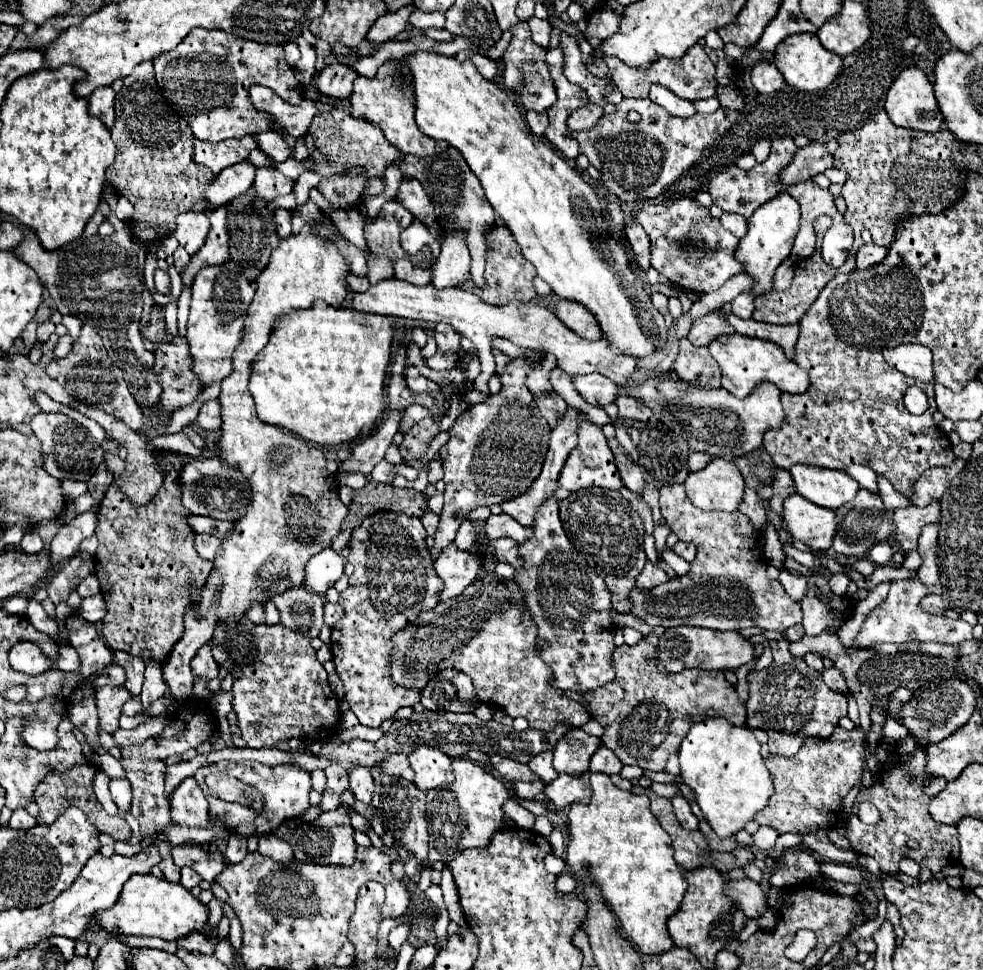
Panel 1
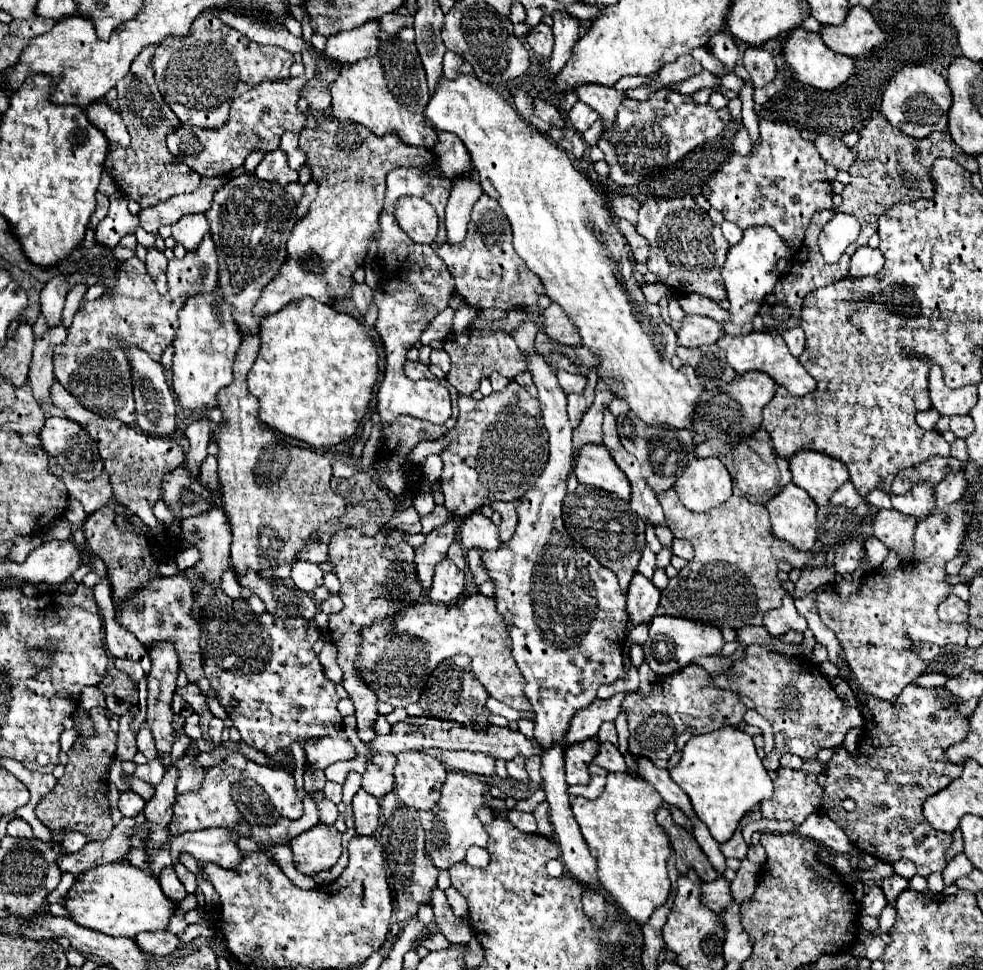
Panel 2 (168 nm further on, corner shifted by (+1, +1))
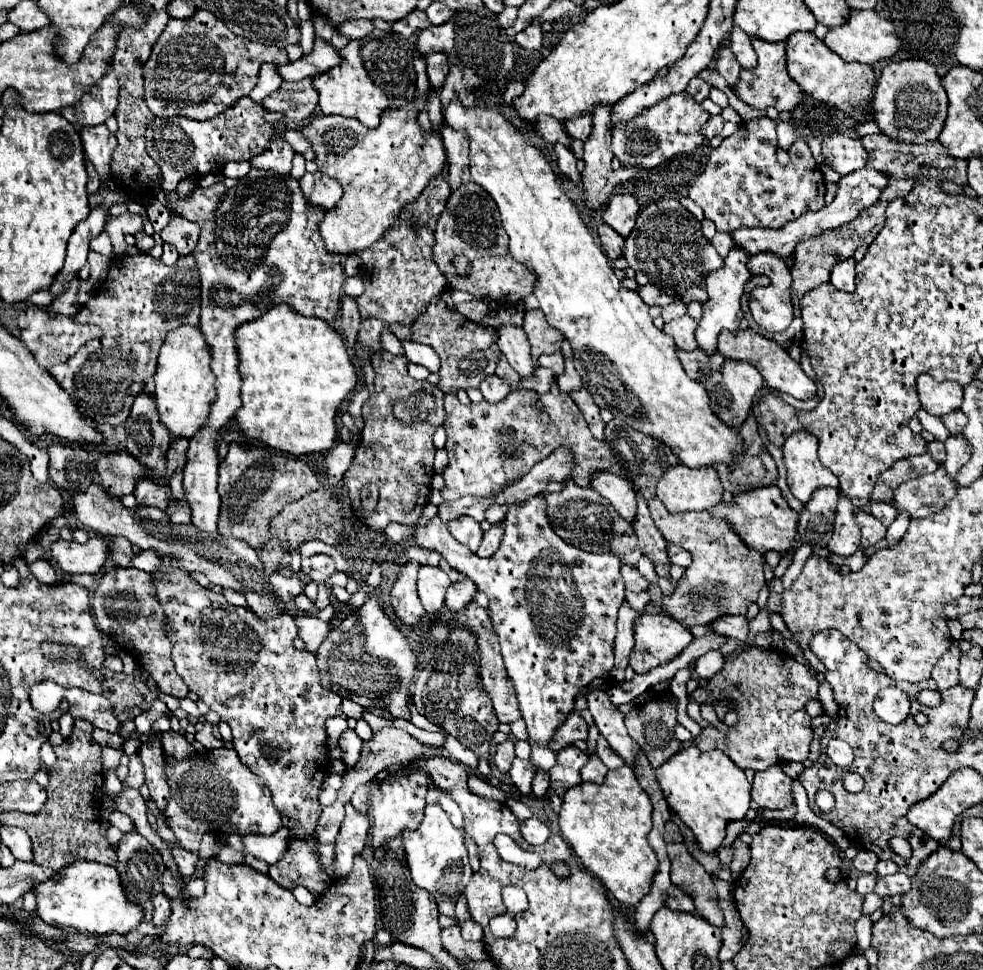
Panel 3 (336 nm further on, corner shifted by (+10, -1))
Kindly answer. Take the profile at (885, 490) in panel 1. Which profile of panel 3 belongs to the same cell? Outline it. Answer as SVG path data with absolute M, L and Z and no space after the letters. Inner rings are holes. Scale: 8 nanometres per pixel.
M938 466L936 472L898 486L894 492L894 506L896 510L908 510L912 518L926 518L944 510L956 494L958 484L946 474L944 466Z

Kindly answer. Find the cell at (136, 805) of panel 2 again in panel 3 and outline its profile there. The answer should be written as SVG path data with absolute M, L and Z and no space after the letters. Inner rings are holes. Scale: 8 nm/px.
M118 810L110 816L110 824L112 824L112 826L116 826L116 828L118 828L120 832L124 832L124 834L126 834L126 832L134 832L134 830L136 830L136 828L134 828L134 824L130 822L130 818L126 818L126 816L124 816L122 812L118 812Z

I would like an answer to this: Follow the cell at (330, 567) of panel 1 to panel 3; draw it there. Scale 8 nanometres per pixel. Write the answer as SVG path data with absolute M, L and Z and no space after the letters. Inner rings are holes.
M274 572L274 574L270 574L268 582L270 582L270 586L272 586L272 594L274 594L280 602L290 602L290 600L294 600L294 598L302 592L302 586L300 586L300 582L298 582L296 576L284 578L284 576L280 576L278 572Z

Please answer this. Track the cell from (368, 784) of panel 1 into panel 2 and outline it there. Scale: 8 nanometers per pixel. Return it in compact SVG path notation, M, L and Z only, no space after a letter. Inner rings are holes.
M359 788L353 796L353 814L355 814L355 830L357 834L375 834L379 820L379 800Z

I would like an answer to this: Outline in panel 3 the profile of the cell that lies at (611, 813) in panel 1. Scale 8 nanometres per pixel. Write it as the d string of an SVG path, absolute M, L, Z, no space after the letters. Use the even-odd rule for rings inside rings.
M630 766L608 772L602 784L580 782L564 794L560 830L584 868L604 882L604 888L622 906L636 906L650 890L658 858L646 836L652 830L652 804L640 788Z

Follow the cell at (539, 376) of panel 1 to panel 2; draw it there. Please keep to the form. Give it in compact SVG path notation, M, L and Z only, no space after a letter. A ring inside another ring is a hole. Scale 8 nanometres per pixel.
M465 330L461 334L453 334L445 338L445 350L451 356L451 370L447 374L447 380L457 388L459 394L471 396L471 392L479 390L479 380L483 376L489 376L493 370L499 372L505 378L515 378L527 370L527 360L517 348L515 340L503 332L483 336L481 332Z

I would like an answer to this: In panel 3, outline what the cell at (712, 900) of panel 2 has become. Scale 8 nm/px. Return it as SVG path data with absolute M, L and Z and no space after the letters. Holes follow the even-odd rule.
M670 886L666 906L670 910L684 910L684 912L694 912L694 902L688 894L684 894L678 886Z

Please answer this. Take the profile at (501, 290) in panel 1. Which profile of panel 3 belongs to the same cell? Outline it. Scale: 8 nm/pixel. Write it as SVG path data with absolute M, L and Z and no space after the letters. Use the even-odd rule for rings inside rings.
M466 182L450 192L446 208L436 224L434 238L436 238L436 244L432 246L434 262L444 272L448 286L452 290L466 290L472 296L480 296L488 302L496 302L502 306L514 306L522 298L532 294L536 276L524 264L512 258L508 250L508 234L500 226L498 206L480 184ZM454 254L466 254L472 262L472 270L466 278L458 278L454 274L454 268L450 266L450 258Z

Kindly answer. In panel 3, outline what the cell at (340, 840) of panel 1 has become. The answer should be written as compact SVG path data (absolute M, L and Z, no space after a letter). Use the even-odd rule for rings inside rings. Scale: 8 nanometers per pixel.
M290 840L286 856L278 864L270 866L268 876L282 888L292 890L296 886L304 886L314 896L322 896L332 884L332 878L318 870L318 844L314 840Z

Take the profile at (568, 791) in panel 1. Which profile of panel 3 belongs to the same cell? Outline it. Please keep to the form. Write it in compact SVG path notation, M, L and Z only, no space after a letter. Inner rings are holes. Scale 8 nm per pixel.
M592 754L586 768L582 768L582 780L602 784L604 778L606 778L606 772L608 772L608 768L602 766L602 762L600 762L600 758L596 754Z

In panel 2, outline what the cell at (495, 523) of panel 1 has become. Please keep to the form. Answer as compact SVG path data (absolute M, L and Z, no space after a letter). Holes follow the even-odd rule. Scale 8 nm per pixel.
M473 512L463 520L461 526L461 544L469 548L485 548L485 550L497 550L503 542L499 536L499 526L493 524L491 518L483 516L481 512Z

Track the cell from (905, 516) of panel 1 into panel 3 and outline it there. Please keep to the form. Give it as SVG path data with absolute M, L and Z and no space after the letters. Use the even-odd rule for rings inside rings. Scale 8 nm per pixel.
M858 510L856 524L862 530L862 548L870 548L886 536L886 526L882 522L878 522L878 518L874 518L870 512Z

